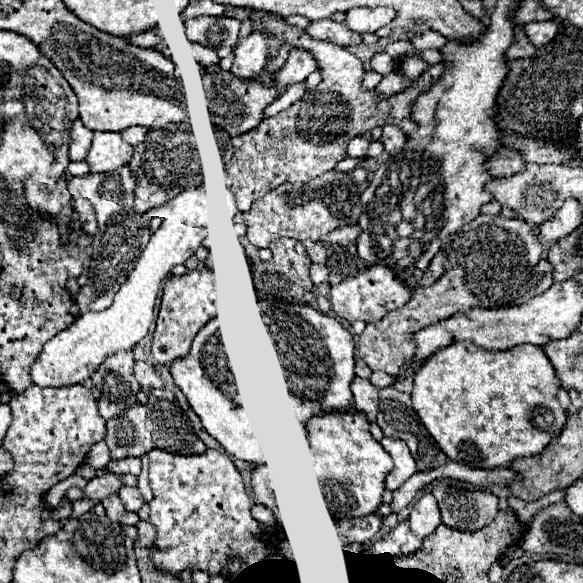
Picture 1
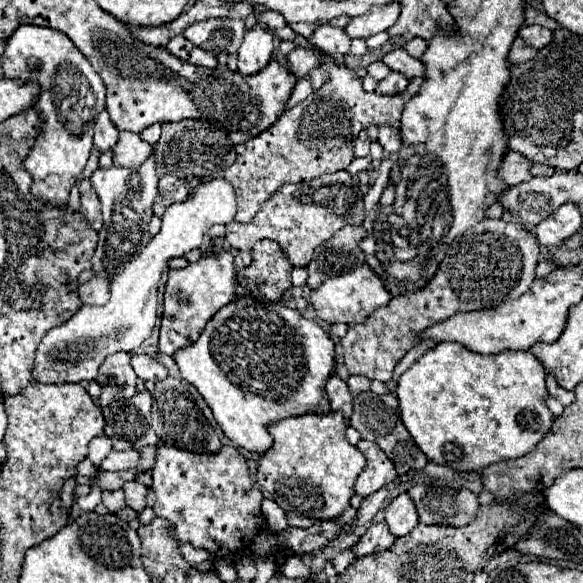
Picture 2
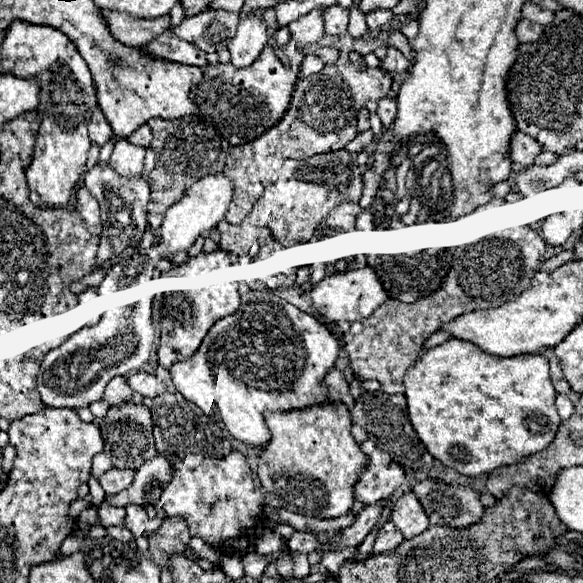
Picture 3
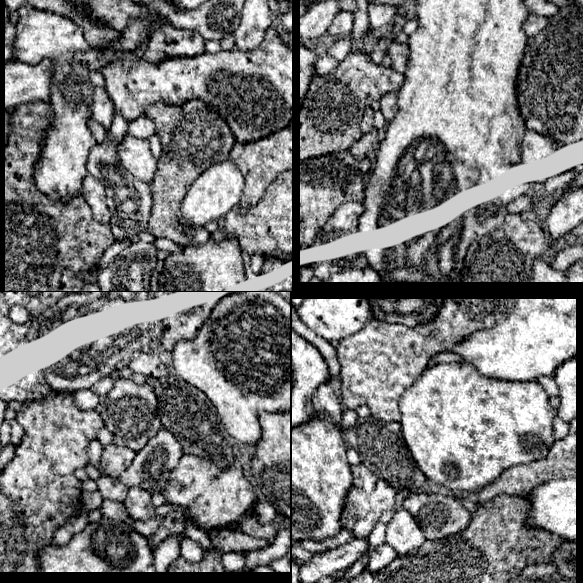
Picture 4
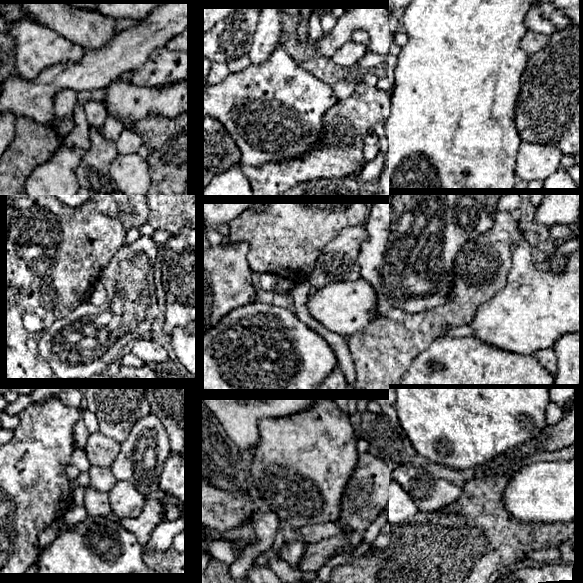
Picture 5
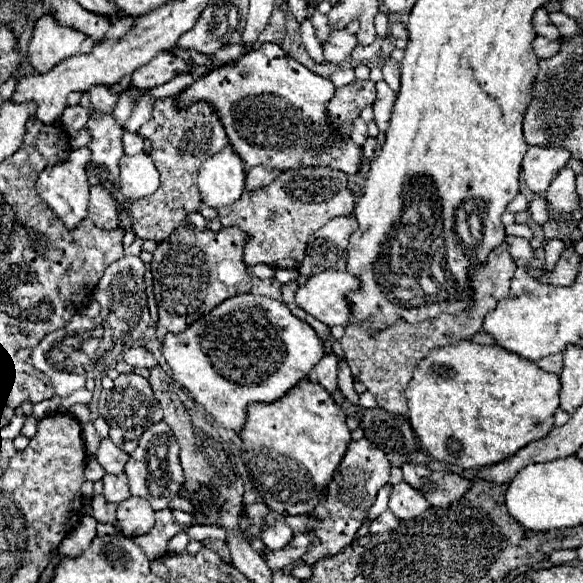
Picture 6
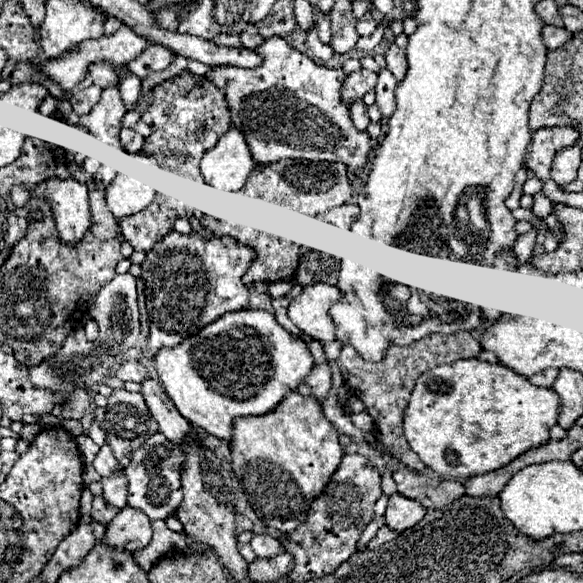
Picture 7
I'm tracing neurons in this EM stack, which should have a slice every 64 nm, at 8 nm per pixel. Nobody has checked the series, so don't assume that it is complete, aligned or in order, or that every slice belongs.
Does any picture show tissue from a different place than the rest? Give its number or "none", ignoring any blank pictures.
none

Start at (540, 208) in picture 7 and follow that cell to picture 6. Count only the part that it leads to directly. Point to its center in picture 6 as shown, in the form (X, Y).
(538, 209)

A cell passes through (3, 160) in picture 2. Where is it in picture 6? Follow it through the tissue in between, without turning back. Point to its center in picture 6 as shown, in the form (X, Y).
(48, 275)

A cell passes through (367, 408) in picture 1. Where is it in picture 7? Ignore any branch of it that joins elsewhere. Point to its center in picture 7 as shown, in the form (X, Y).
(318, 384)

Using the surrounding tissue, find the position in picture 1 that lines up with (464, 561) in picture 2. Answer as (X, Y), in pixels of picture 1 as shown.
(483, 559)

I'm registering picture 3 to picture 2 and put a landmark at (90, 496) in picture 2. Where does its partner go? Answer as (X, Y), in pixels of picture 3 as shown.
(90, 515)

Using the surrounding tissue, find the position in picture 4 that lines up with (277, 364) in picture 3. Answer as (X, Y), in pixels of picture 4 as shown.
(276, 368)

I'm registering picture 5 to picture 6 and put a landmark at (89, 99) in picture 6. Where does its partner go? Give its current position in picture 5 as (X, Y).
(81, 102)

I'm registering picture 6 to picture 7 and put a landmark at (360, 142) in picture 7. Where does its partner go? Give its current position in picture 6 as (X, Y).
(356, 153)

